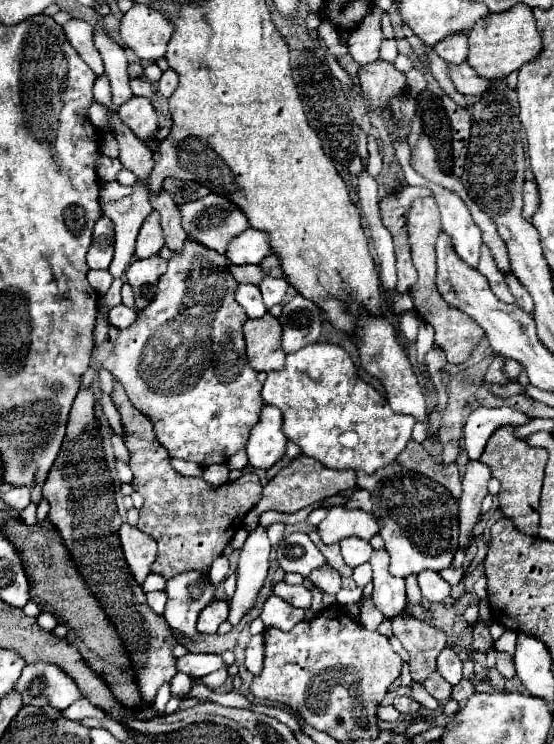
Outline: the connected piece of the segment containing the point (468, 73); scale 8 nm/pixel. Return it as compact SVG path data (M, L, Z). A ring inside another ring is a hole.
M463 62L463 66L449 66L447 64L447 68L449 68L451 82L455 84L455 88L461 94L477 94L477 96L481 96L489 86L489 80L477 76L475 70L467 62Z

